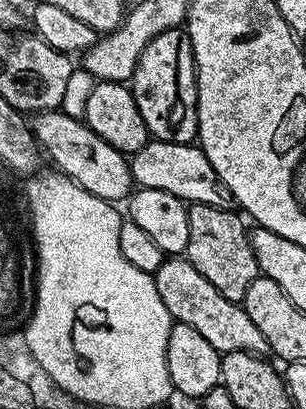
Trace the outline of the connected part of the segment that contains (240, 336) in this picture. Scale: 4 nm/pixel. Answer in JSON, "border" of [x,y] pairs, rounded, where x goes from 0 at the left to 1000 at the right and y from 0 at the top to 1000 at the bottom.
{"border":[[[539,626],[529,653],[516,653],[503,675],[516,724],[529,729],[529,741],[542,741],[542,760],[556,760],[565,787],[592,785],[608,790],[608,800],[634,800],[634,809],[650,809],[722,868],[765,858],[840,868],[879,861],[869,829],[856,829],[843,800],[830,800],[817,770],[804,770],[794,743],[739,731],[739,721],[712,721],[712,709],[637,658],[611,626]]]}

